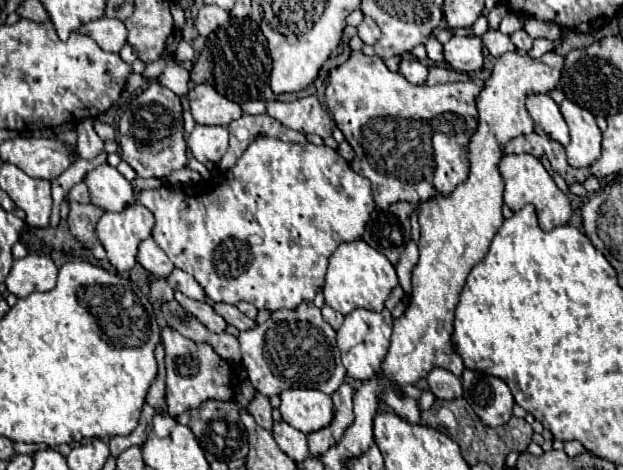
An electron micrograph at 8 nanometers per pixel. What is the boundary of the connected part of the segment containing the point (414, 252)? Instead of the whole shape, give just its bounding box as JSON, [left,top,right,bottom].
[395,242,419,294]

